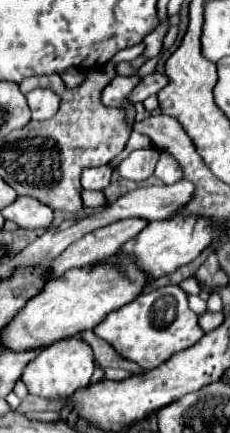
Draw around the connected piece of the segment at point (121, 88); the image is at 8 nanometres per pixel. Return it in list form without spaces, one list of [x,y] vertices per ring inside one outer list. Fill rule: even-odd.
[[[137,75],[131,77],[115,77],[101,93],[101,101],[105,107],[129,107],[127,95],[133,91],[133,87],[139,83]]]

